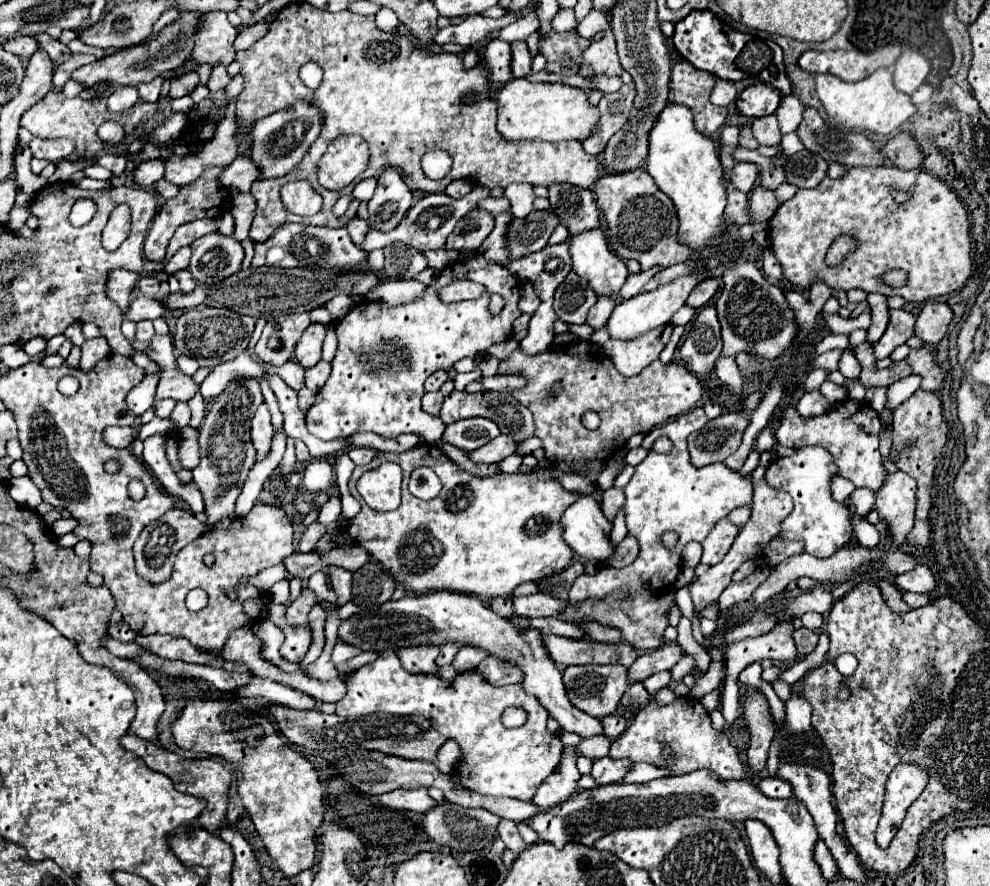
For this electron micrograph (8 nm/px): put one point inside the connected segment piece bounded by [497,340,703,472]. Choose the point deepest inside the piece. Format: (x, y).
(626, 406)

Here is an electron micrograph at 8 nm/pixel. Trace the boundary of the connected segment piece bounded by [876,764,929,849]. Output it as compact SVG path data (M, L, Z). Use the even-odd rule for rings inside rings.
M899 764L889 774L883 814L881 814L876 830L876 842L879 847L886 849L889 846L903 824L903 818L911 802L919 798L927 782L929 782L929 774L919 764Z

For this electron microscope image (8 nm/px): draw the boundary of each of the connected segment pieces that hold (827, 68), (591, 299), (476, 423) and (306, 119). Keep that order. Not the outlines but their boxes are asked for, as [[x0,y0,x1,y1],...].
[[799,46,899,82],[555,272,597,332],[443,418,501,450],[251,100,323,178]]

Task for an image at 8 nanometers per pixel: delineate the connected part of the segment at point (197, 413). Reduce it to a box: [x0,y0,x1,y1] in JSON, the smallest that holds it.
[187,392,205,428]

